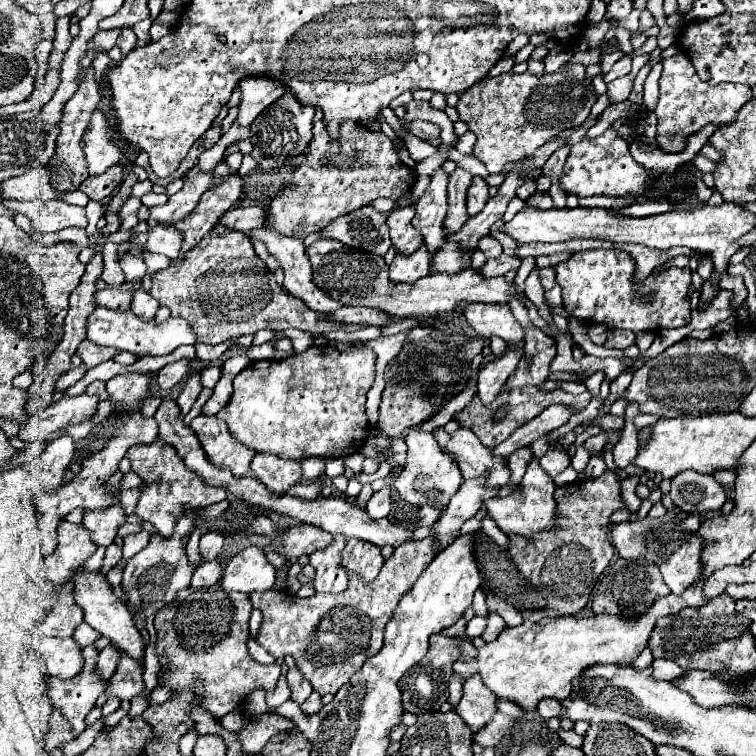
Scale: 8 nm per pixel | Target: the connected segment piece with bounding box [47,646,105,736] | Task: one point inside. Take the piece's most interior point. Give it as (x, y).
(74, 698)

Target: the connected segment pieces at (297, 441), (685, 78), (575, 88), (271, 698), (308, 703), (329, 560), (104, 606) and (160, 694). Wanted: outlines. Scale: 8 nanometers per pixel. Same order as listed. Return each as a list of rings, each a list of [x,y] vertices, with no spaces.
[[[312,345],[285,360],[257,360],[233,380],[233,396],[217,414],[227,422],[233,438],[255,452],[269,452],[279,458],[321,456],[321,458],[343,458],[355,454],[367,438],[367,416],[365,396],[375,382],[375,352],[367,347],[339,351],[330,345]]]
[[[683,52],[665,58],[661,64],[663,64],[663,72],[659,78],[659,102],[653,112],[657,114],[659,120],[657,142],[665,152],[681,152],[687,146],[685,138],[699,132],[709,122],[721,126],[735,120],[739,108],[753,98],[751,88],[745,84],[729,84],[729,82],[717,86],[705,84],[697,76],[691,60]]]
[[[575,66],[567,72],[543,76],[507,72],[487,80],[485,84],[479,82],[461,94],[457,112],[459,120],[467,122],[469,130],[477,136],[473,154],[487,166],[489,174],[499,174],[505,164],[533,154],[561,130],[581,126],[595,100],[597,94],[591,80],[585,78],[585,66]]]
[[[281,676],[277,688],[271,690],[271,692],[267,692],[267,706],[269,706],[269,708],[277,708],[277,706],[283,704],[285,700],[289,700],[289,686],[287,686],[287,678]]]
[[[313,692],[305,702],[303,702],[303,706],[301,706],[301,710],[305,712],[305,714],[315,714],[315,712],[319,712],[321,710],[321,696],[317,694],[317,692]]]
[[[335,534],[333,542],[309,556],[309,564],[317,570],[315,590],[339,594],[347,588],[347,574],[341,568],[341,550],[345,548],[345,536]]]
[[[81,568],[81,572],[77,572],[77,576],[73,576],[73,584],[75,584],[75,600],[85,612],[85,622],[91,628],[95,628],[101,636],[109,638],[113,644],[117,644],[121,650],[125,650],[131,658],[141,660],[145,654],[145,644],[141,640],[141,634],[133,622],[129,608],[123,604],[121,598],[115,596],[107,578],[101,572],[87,572]]]
[[[157,686],[152,692],[149,699],[150,704],[162,704],[167,701],[171,694],[173,694],[173,690],[171,688],[167,688],[167,686]]]

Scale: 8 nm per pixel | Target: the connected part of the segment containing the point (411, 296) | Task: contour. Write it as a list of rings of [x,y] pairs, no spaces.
[[[319,238],[317,242],[313,242],[307,248],[307,258],[311,262],[313,268],[313,284],[317,288],[321,288],[323,292],[333,292],[333,300],[339,300],[343,306],[369,306],[369,308],[381,308],[393,316],[429,316],[429,314],[441,314],[441,312],[449,312],[457,306],[457,302],[467,300],[467,302],[497,302],[497,304],[509,304],[511,296],[515,296],[521,304],[523,302],[523,294],[519,294],[517,284],[505,280],[505,276],[495,276],[495,278],[485,278],[483,274],[479,274],[473,268],[455,272],[455,274],[431,274],[425,276],[421,280],[417,280],[415,284],[401,284],[401,282],[391,282],[389,280],[389,264],[385,262],[383,256],[373,256],[369,252],[355,252],[353,248],[345,248],[341,242],[335,244],[335,240],[325,240]]]

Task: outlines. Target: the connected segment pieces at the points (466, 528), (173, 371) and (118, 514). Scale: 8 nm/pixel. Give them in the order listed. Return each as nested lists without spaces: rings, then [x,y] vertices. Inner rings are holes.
[[[480,509],[475,516],[465,522],[460,530],[460,535],[465,535],[481,529],[481,520],[486,515],[486,509]]]
[[[181,358],[177,362],[171,364],[171,368],[163,366],[159,372],[157,372],[157,384],[163,388],[163,390],[169,390],[173,388],[175,384],[179,384],[187,374],[189,374],[191,366],[189,366],[189,360],[187,358]],[[167,370],[167,372],[165,372]],[[167,376],[167,378],[165,378]]]
[[[111,504],[105,512],[85,512],[83,524],[91,530],[93,542],[107,548],[117,536],[117,528],[125,522],[125,512],[121,504]]]

